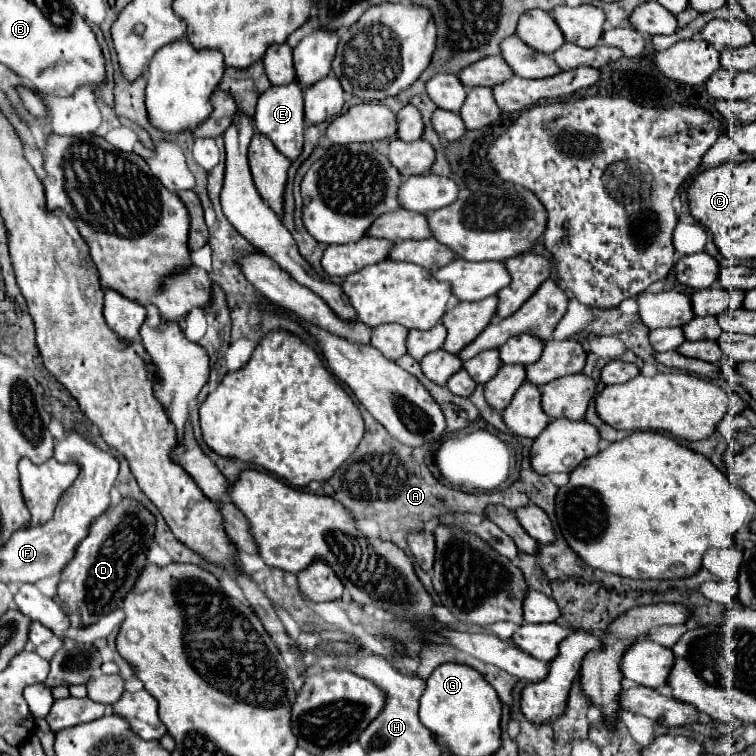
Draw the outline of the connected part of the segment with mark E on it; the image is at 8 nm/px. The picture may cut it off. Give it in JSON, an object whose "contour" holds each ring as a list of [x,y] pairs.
{"contour":[[[292,82],[288,86],[268,88],[256,104],[254,122],[258,132],[270,138],[278,152],[282,152],[288,160],[296,160],[302,154],[302,144],[304,144],[304,102],[300,86]]]}

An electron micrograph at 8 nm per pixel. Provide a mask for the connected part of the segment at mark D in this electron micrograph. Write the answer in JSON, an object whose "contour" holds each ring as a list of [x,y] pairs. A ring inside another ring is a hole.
{"contour":[[[122,500],[118,508],[108,508],[90,526],[90,534],[78,544],[74,558],[60,572],[58,602],[68,616],[76,616],[82,626],[90,626],[104,614],[120,606],[136,576],[148,564],[146,552],[154,538],[154,516],[134,500]]]}

